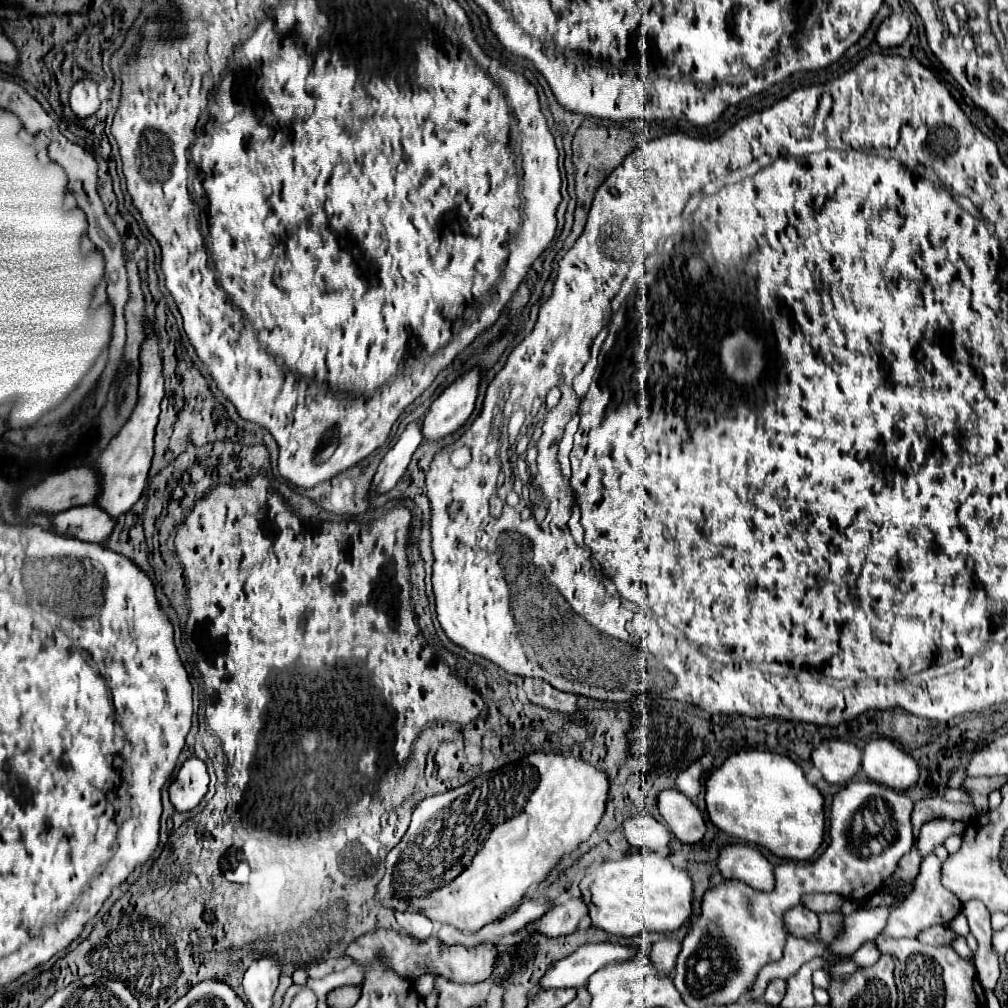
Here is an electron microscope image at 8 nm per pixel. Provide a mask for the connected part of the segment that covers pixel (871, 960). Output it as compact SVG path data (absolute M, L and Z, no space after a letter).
M872 941L872 943L866 943L864 947L860 947L856 953L852 953L848 959L852 959L852 963L856 963L860 967L868 967L868 965L874 965L878 961L878 957L880 957L880 953Z

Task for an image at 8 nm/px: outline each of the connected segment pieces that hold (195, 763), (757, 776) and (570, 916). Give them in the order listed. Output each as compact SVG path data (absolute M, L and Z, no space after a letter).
M194 755L188 761L184 761L176 779L168 787L170 801L176 807L176 811L194 809L202 801L202 797L206 795L208 781L210 779L208 779L204 761L200 761Z
M740 751L730 755L718 769L714 769L706 781L706 811L710 821L730 837L742 839L752 845L766 847L776 857L806 861L822 845L824 837L824 799L820 791L810 785L802 769L786 755L770 751Z
M570 899L564 903L552 905L538 921L530 923L530 931L556 939L560 935L574 933L582 917L586 917L586 905L582 903L582 899Z

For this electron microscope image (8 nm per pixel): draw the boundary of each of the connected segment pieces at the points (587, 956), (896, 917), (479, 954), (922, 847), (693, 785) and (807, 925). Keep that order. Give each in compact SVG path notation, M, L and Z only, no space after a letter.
M596 943L596 945L582 945L582 947L578 947L578 951L574 951L572 955L568 955L566 959L560 959L558 963L554 963L542 977L540 977L540 981L536 983L536 987L530 991L530 995L534 993L534 991L546 991L546 987L550 989L580 989L580 987L584 987L586 983L588 983L588 977L592 975L592 973L596 973L600 967L604 967L606 963L612 963L612 961L622 961L622 959L628 959L628 957L632 957L634 955L634 951L632 949L628 949L628 947L624 947L624 945L618 945L618 943Z
M930 855L922 861L920 865L920 873L916 877L916 887L912 891L912 895L905 899L888 918L888 922L883 932L886 937L895 939L902 937L916 937L918 931L932 927L932 925L948 925L954 915L958 915L958 911L962 909L962 903L956 897L956 911L954 911L954 893L948 891L942 883L942 863L936 855Z
M374 929L370 933L358 937L354 943L348 945L344 955L366 963L366 961L374 959L376 951L382 951L388 957L390 967L394 967L394 971L398 971L406 979L418 979L424 973L434 973L434 975L452 979L456 983L480 983L480 981L488 979L498 965L498 949L494 947L494 943L482 943L476 947L466 947L466 945L456 943L456 945L448 947L442 941L438 941L436 937L428 937L428 939L420 941L408 933L392 931L392 929Z
M938 819L922 825L920 835L916 839L916 849L918 849L920 857L924 859L926 855L934 853L934 849L938 845L942 845L948 835L960 833L960 827L962 827L960 821L938 821Z
M694 761L690 767L686 767L686 771L682 771L676 779L676 787L688 797L688 799L696 799L702 787L702 777L704 777L704 769L700 765L700 761Z
M794 907L790 913L786 913L786 927L792 935L798 937L808 937L814 939L816 931L818 931L818 923L816 923L816 915L812 911L808 911L806 907Z

